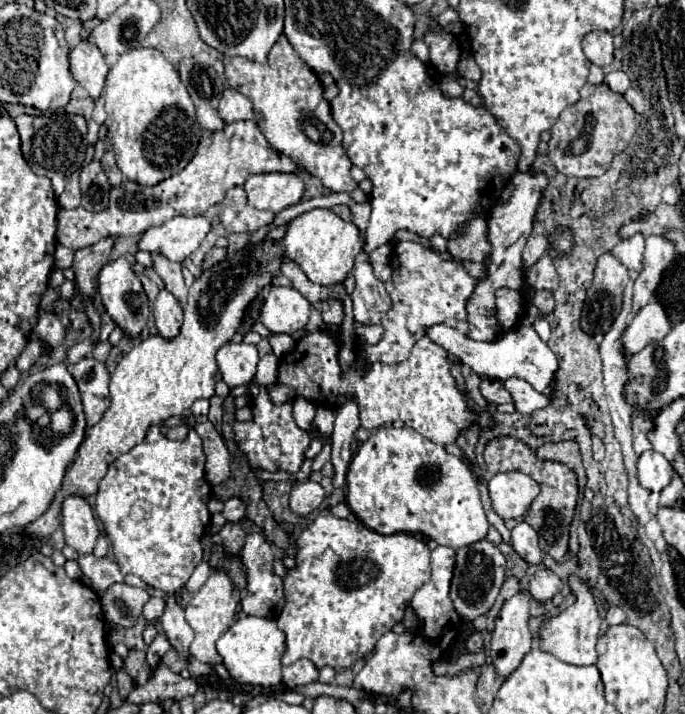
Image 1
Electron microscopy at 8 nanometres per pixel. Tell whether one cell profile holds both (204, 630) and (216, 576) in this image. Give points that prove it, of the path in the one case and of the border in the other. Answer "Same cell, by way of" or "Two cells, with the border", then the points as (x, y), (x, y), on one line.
Same cell, by way of (211, 604)

